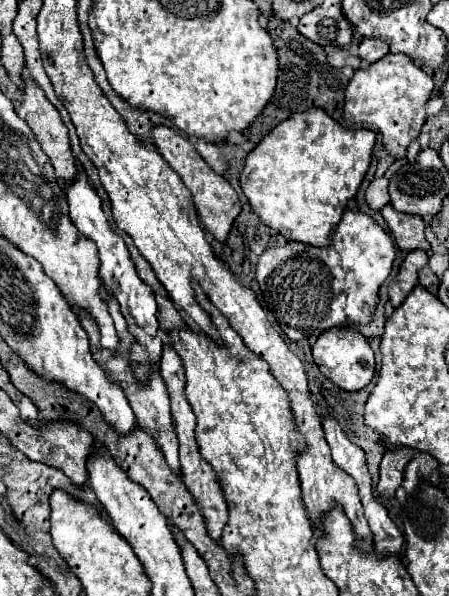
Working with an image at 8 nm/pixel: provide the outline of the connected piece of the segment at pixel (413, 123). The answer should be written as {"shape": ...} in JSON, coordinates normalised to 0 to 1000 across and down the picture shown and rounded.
{"shape":[[[860,91],[851,101],[788,121],[766,154],[766,198],[815,205],[846,218],[855,248],[878,265],[900,265],[909,242],[935,228],[949,205],[944,178],[962,158],[962,131],[909,94]]]}

